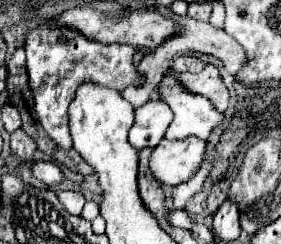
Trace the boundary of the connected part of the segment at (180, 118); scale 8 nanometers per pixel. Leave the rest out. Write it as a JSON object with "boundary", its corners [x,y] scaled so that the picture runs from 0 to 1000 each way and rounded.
{"boundary":[[[616,283],[587,291],[559,365],[580,414],[594,414],[623,463],[587,545],[594,570],[651,570],[673,553],[737,570],[758,529],[772,529],[801,496],[801,471],[758,447],[758,422],[737,398],[715,398],[708,381],[673,381],[673,365],[644,348]]]}

